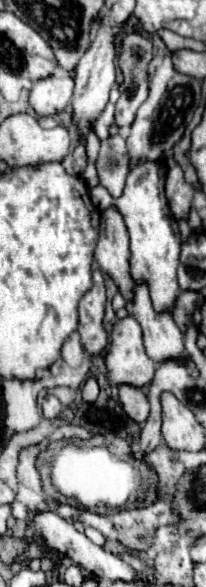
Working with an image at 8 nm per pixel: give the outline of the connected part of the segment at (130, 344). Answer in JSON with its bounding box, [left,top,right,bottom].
[106,316,156,388]

